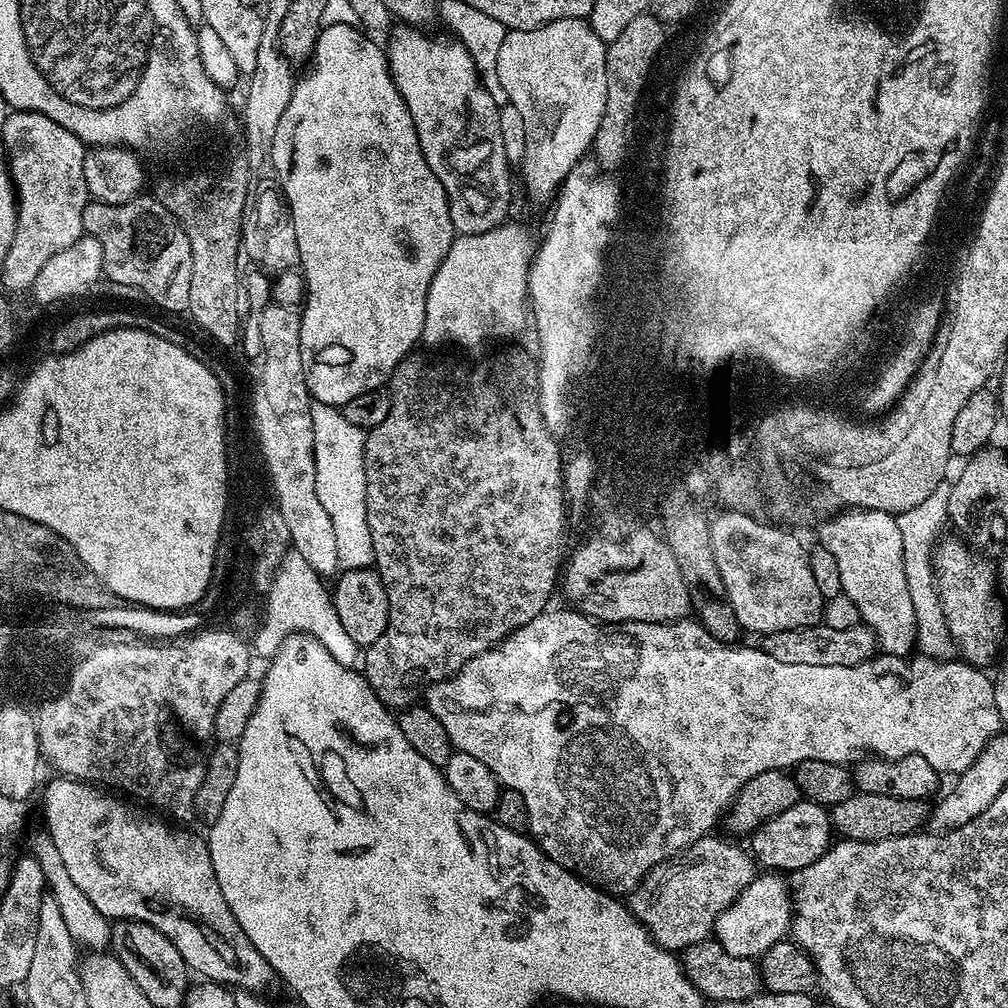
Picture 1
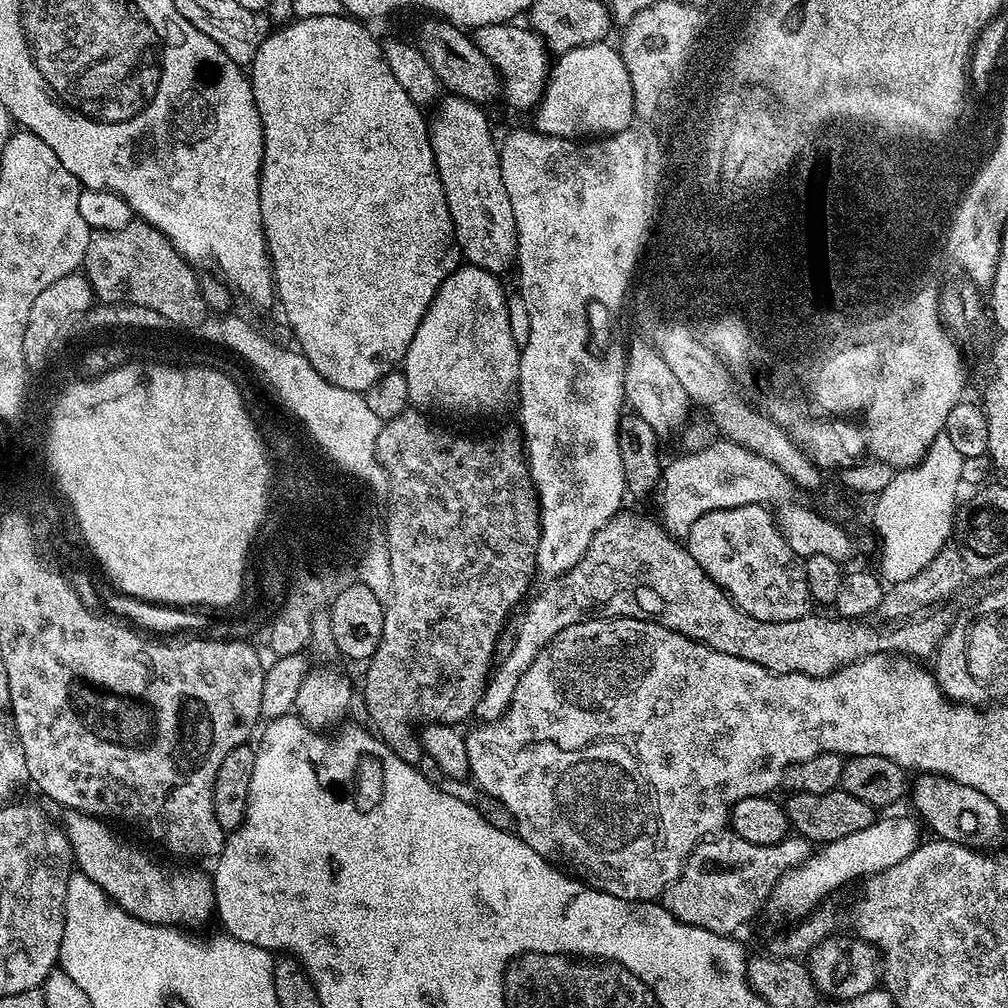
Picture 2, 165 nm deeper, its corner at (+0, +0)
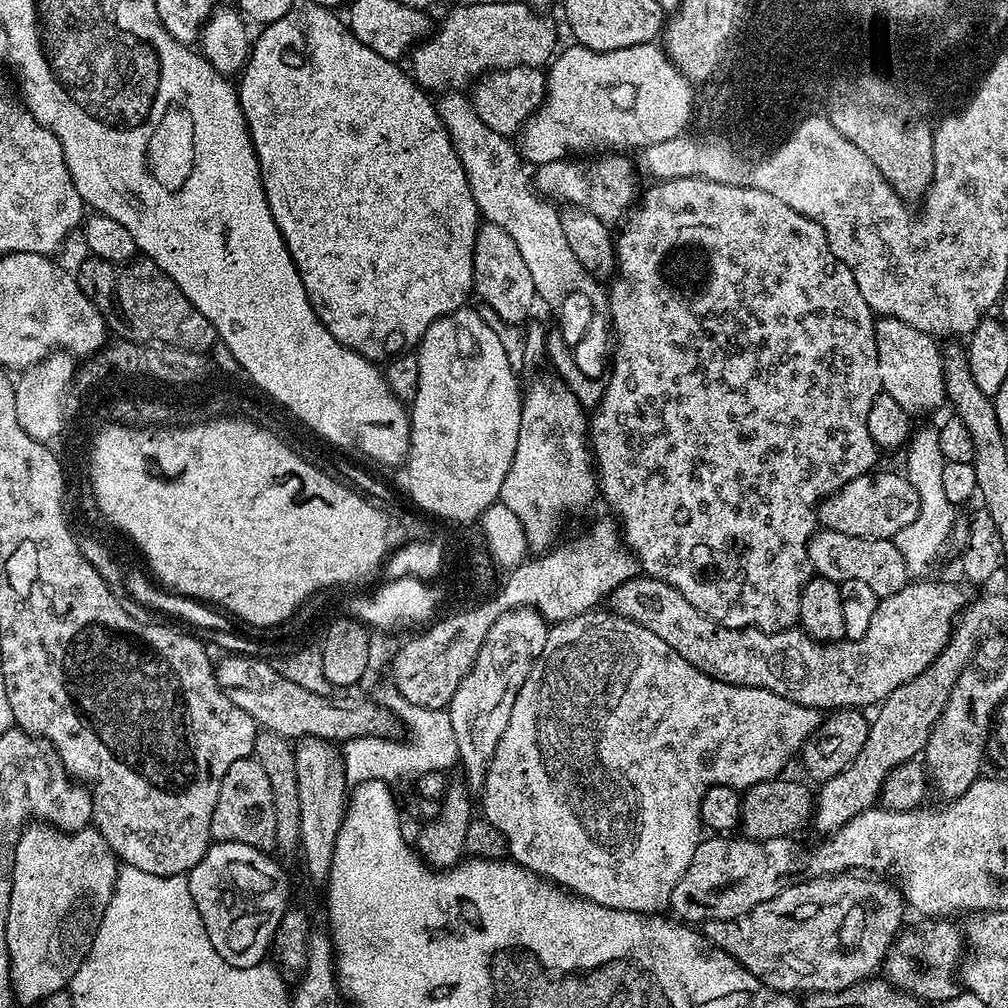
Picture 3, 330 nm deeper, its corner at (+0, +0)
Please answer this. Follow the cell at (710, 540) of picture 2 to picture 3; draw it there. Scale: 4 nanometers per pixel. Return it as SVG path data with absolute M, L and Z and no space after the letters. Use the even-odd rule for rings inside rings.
M678 178L665 180L651 185L648 193L639 197L638 203L631 209L630 215L623 221L620 236L615 237L616 267L618 275L611 281L607 289L608 312L611 316L611 335L614 337L614 351L610 356L610 371L607 373L605 393L602 400L590 416L590 447L594 457L594 467L598 477L598 492L606 503L612 507L611 515L618 521L624 543L628 545L636 557L643 575L652 576L656 580L666 582L690 602L702 614L706 614L714 622L731 628L761 628L764 632L781 632L783 628L791 628L800 619L800 603L802 590L813 575L811 560L808 557L808 544L818 531L818 506L823 504L837 488L846 486L854 478L873 471L877 467L878 449L874 438L870 438L870 406L882 394L880 375L878 374L878 346L876 345L876 320L870 306L866 306L866 298L858 291L858 282L854 282L854 274L830 250L826 234L818 222L798 214L798 210L790 210L786 202L774 198L774 194L766 194L766 190L739 188L729 184L719 184L709 180L694 178Z

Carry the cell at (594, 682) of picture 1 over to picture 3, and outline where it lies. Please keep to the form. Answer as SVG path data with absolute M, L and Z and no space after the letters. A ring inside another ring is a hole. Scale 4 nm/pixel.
M611 610L600 611L583 612L580 616L553 623L549 627L544 653L530 670L522 690L518 690L518 698L514 698L510 722L506 722L506 730L502 730L502 738L486 770L482 816L502 830L508 843L508 856L534 875L542 876L560 885L565 892L572 892L598 906L660 914L671 905L674 886L678 886L682 874L686 874L696 847L701 842L700 803L706 790L714 786L743 790L758 782L777 779L783 773L780 771L787 766L788 759L791 756L793 759L799 753L812 737L812 731L822 723L822 712L819 708L807 708L798 702L790 702L770 690L744 688L741 684L728 684L715 676L707 676L686 662L678 650L666 646L658 634L650 634L646 626L618 616Z

